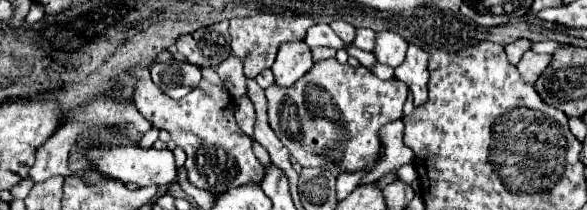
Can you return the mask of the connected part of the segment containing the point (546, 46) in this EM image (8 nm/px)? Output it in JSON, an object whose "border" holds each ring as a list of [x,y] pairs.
{"border":[[[542,41],[542,42],[535,42],[532,45],[531,50],[534,51],[535,53],[540,53],[540,54],[544,53],[552,54],[555,52],[556,49],[564,47],[569,47],[569,45],[558,43],[555,41]]]}

